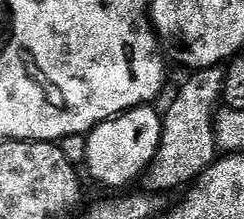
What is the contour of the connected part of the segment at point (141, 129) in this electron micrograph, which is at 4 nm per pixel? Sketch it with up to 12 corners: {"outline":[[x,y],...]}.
{"outline":[[134,106],[86,135],[87,170],[127,188],[155,158],[160,111]]}

